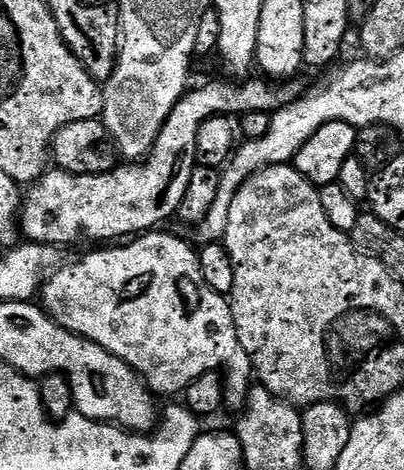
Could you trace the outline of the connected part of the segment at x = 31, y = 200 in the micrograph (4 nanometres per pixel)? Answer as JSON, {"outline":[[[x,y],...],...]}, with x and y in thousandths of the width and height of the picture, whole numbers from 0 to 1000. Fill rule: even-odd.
{"outline":[[[604,168],[592,177],[562,170],[525,172],[488,189],[468,187],[455,206],[441,211],[431,236],[421,236],[381,313],[351,347],[307,347],[272,368],[213,372],[131,357],[97,377],[57,413],[54,443],[45,453],[47,494],[57,502],[62,496],[72,515],[94,521],[171,526],[205,513],[287,517],[384,489],[403,481],[396,479],[403,470],[428,468],[460,415],[470,372],[480,372],[490,349],[490,270],[500,270],[510,253],[629,236],[671,245],[720,221],[748,198],[748,189],[723,181],[733,177],[666,177],[653,168]]]}

